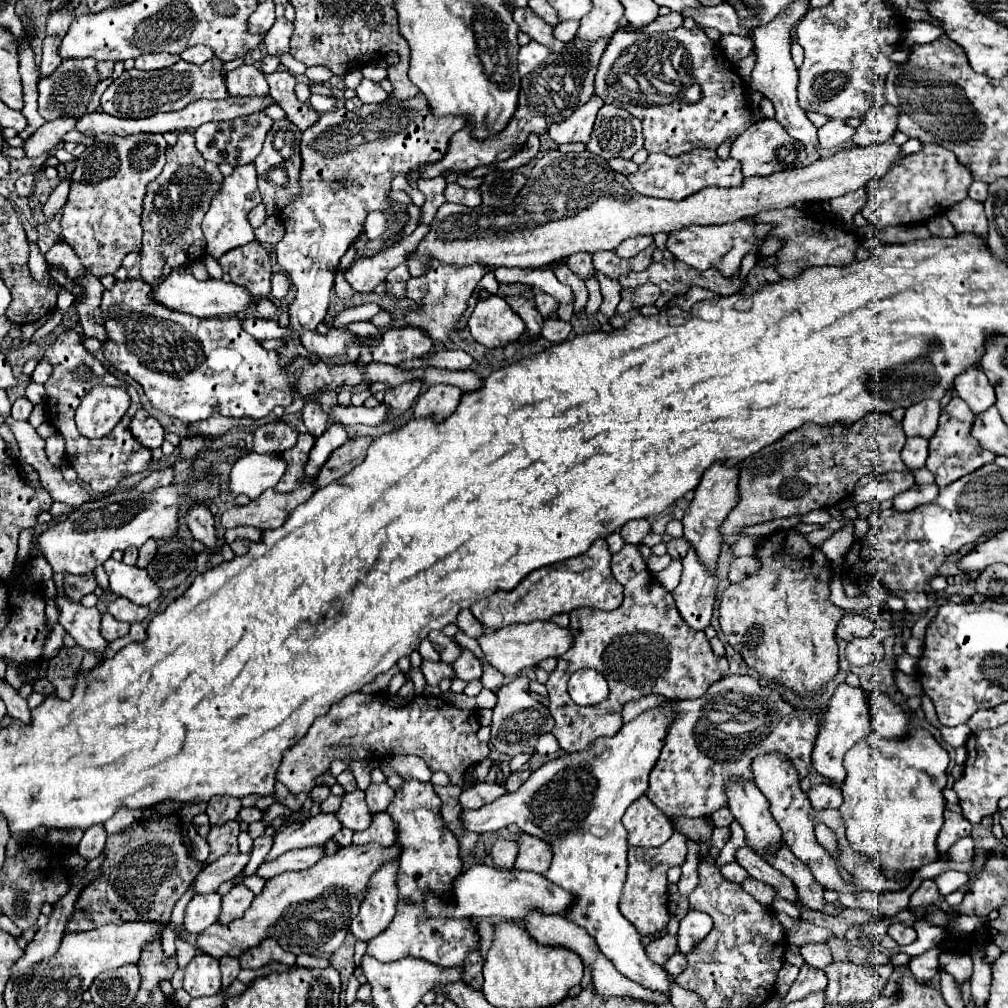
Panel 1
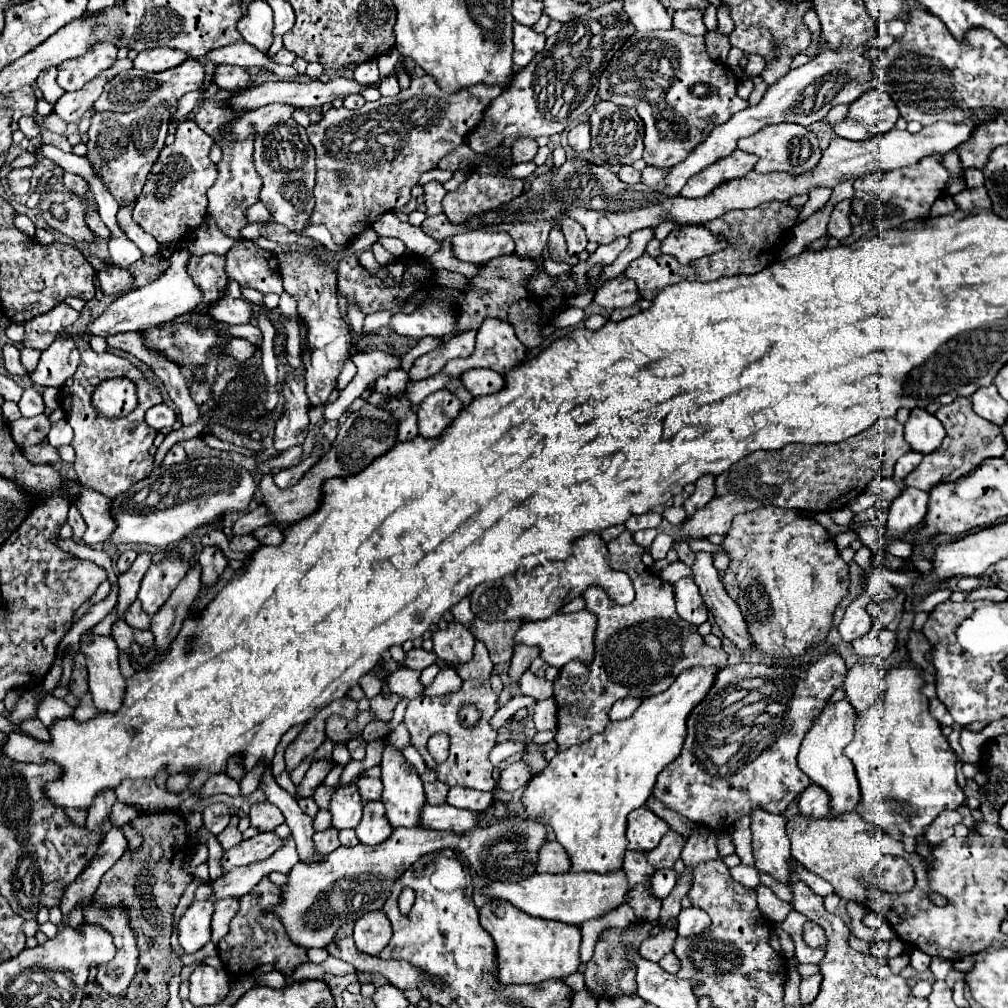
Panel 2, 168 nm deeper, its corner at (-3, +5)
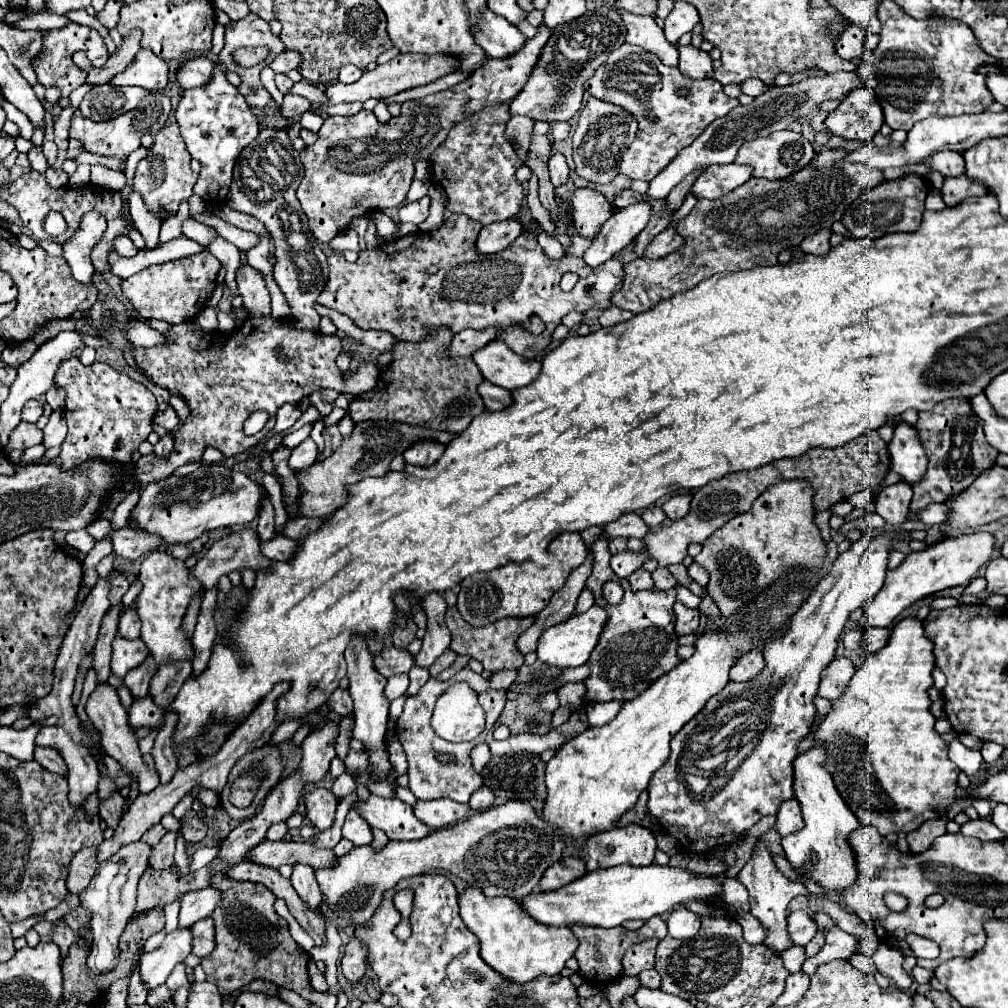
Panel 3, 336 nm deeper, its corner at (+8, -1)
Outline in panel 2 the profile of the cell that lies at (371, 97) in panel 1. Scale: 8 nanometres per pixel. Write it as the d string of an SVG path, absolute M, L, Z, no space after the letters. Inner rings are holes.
M374 60L364 62L354 68L354 80L360 84L372 84L372 80L380 80L380 72Z

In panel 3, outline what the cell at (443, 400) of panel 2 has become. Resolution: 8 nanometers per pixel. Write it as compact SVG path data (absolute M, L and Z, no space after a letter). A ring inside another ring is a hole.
M415 442L413 446L409 446L409 450L405 450L403 458L407 464L429 466L443 454L443 450L445 446L441 446L441 442Z

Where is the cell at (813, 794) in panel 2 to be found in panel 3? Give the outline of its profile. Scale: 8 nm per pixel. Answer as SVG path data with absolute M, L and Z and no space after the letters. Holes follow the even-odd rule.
M795 798L791 800L785 800L777 812L777 824L775 824L777 832L781 836L787 836L787 834L793 834L797 830L803 828L803 818L801 818L801 806Z

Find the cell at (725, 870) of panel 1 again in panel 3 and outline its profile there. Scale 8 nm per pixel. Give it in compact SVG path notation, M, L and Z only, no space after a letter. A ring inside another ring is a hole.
M725 876L725 882L721 882L721 894L723 894L723 900L729 906L733 906L735 910L749 912L749 896L747 896L747 890L745 890L745 886L737 878Z

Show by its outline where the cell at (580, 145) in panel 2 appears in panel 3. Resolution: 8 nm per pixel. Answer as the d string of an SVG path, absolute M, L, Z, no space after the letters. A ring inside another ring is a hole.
M555 152L549 158L549 174L551 174L553 186L561 186L569 178L569 164L561 152Z

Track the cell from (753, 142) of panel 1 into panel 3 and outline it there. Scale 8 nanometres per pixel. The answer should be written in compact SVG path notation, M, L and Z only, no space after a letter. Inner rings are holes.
M781 130L781 132L773 132L769 136L745 142L741 146L741 150L737 152L735 162L749 164L753 168L753 176L763 176L767 180L783 180L783 178L789 178L791 174L795 174L795 170L803 170L811 162L813 156L815 156L813 146L801 134L791 132L791 130Z

